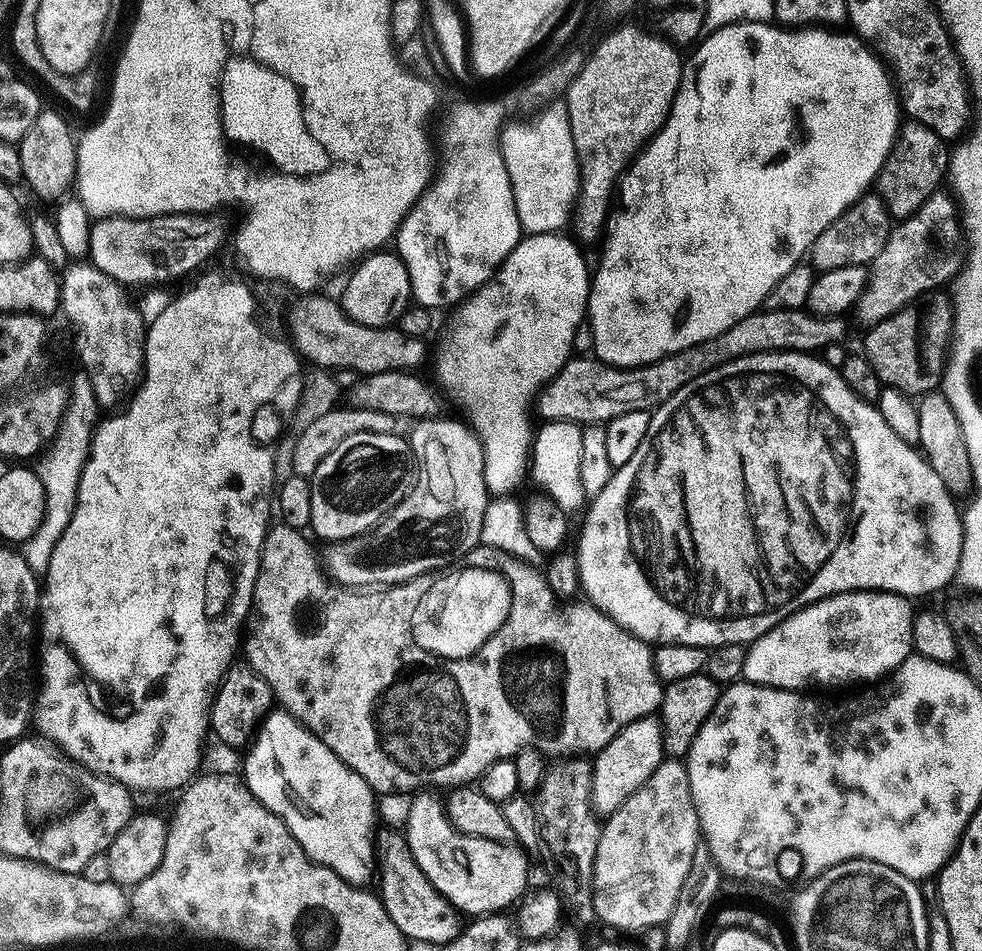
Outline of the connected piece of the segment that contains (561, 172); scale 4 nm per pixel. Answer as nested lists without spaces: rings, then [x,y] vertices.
[[[549,101],[532,124],[508,123],[500,132],[500,152],[510,174],[515,210],[527,235],[561,231],[571,217],[571,206],[579,192],[580,167],[570,129],[567,101]]]

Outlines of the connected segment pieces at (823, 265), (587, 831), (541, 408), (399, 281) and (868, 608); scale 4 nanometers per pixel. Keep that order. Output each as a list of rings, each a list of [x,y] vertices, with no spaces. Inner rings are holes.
[[[865,194],[848,207],[843,214],[834,222],[830,222],[830,226],[826,226],[818,238],[814,238],[810,249],[810,264],[817,273],[822,273],[830,267],[830,262],[835,267],[842,266],[858,266],[859,264],[871,265],[872,259],[880,253],[885,241],[888,240],[890,231],[890,217],[884,206],[884,200],[878,194]]]
[[[564,758],[561,764],[556,764],[547,769],[543,775],[536,798],[536,820],[540,823],[540,836],[548,847],[550,855],[556,859],[560,867],[560,884],[566,890],[571,902],[572,912],[582,923],[593,923],[596,920],[596,911],[592,905],[592,875],[594,874],[594,858],[598,852],[600,841],[601,821],[598,819],[592,806],[592,767],[593,765],[584,758]]]
[[[572,358],[548,384],[541,389],[536,400],[537,413],[545,421],[571,420],[579,424],[603,423],[606,424],[614,417],[624,413],[633,412],[634,409],[644,411],[657,407],[663,400],[670,396],[675,388],[682,387],[686,383],[688,376],[678,374],[674,371],[673,365],[664,360],[655,360],[650,366],[639,364],[635,370],[630,368],[614,368],[611,364],[604,363],[599,358]]]
[[[379,250],[363,257],[359,263],[352,277],[344,284],[344,293],[338,296],[339,303],[354,322],[371,328],[385,327],[393,319],[394,313],[403,312],[410,300],[412,287],[404,260],[395,251]]]
[[[879,590],[833,591],[831,595],[789,611],[785,620],[777,624],[775,621],[761,636],[751,641],[747,645],[743,679],[749,684],[765,684],[771,688],[808,690],[811,684],[829,684],[836,688],[839,684],[856,684],[859,680],[879,681],[895,672],[907,656],[913,655],[914,609],[909,597]]]

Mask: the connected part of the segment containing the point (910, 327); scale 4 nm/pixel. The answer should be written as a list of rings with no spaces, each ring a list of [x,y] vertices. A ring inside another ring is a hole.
[[[909,306],[895,312],[890,318],[871,325],[864,336],[862,354],[870,362],[874,374],[885,388],[897,388],[899,392],[907,392],[916,398],[921,394],[935,389],[938,376],[928,372],[928,364],[936,360],[936,348],[944,349],[949,345],[952,333],[952,309],[944,306],[940,312],[940,324],[932,324],[924,332],[924,352],[920,349],[920,332],[916,329],[915,307]]]

